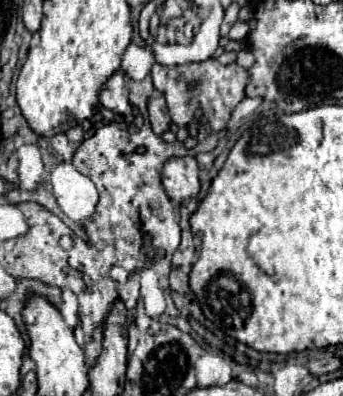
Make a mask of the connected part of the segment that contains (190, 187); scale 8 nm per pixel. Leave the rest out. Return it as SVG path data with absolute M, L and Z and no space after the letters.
M170 157L162 167L162 185L170 199L182 203L200 191L198 163L194 157Z

